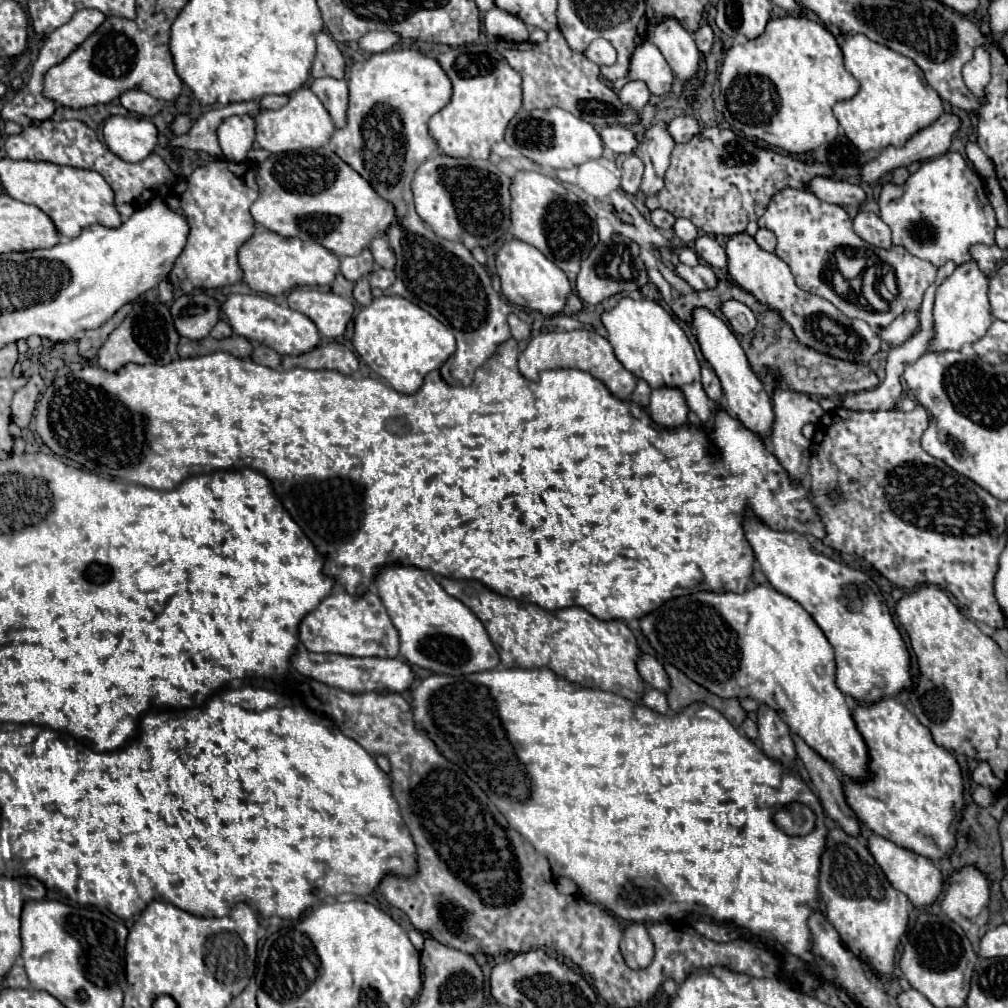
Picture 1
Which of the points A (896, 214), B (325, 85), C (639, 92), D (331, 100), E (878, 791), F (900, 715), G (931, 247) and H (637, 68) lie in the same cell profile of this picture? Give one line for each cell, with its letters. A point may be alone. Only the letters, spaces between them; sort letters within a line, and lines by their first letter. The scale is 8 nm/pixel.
A G
B D
C
E F
H

